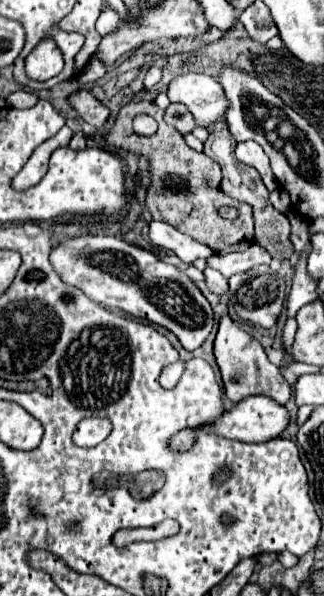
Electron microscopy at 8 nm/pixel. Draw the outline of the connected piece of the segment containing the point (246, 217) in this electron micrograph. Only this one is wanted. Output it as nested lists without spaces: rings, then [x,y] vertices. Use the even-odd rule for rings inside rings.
[[[138,100],[128,102],[116,116],[112,130],[104,136],[104,142],[114,148],[128,150],[138,156],[146,156],[150,162],[150,186],[146,188],[146,208],[154,220],[168,222],[182,234],[192,236],[194,240],[212,248],[214,254],[230,254],[230,252],[244,252],[254,238],[254,222],[252,222],[252,208],[230,196],[220,192],[220,166],[202,152],[194,152],[184,142],[182,134],[166,126],[162,122],[162,110],[152,100]],[[128,114],[148,114],[158,120],[158,132],[154,136],[142,138],[138,136],[132,126],[128,128]],[[222,206],[234,206],[238,210],[238,218],[228,220],[218,214]]]

